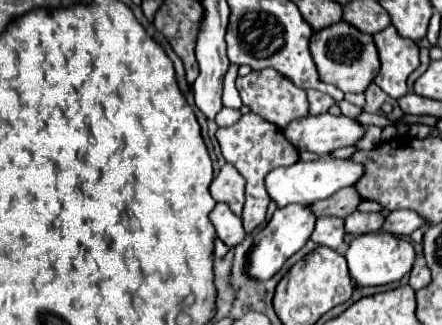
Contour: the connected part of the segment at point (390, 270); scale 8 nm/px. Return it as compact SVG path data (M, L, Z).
M384 231L356 237L346 251L350 275L356 281L356 285L360 285L360 287L388 285L388 283L400 281L406 273L410 273L414 259L416 259L416 253L414 253L414 247L410 241L400 239L396 235L390 235L390 233L384 233Z

